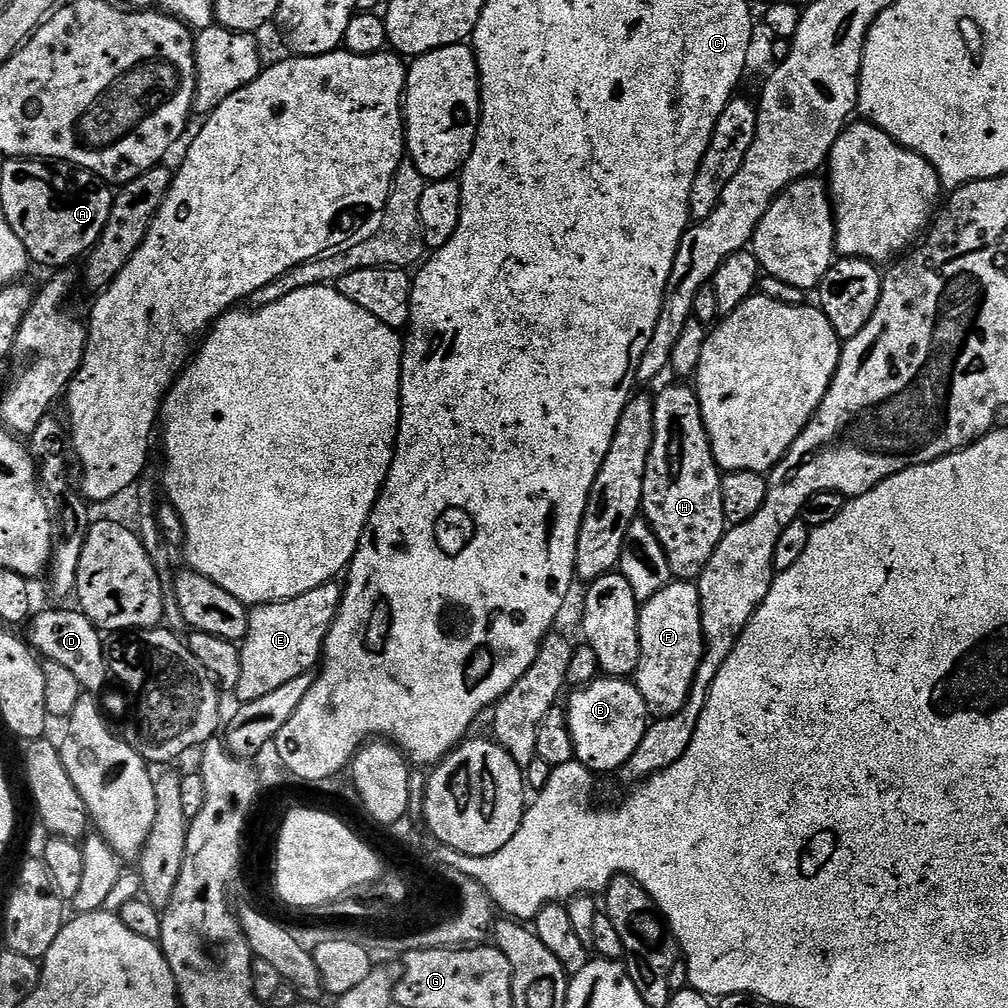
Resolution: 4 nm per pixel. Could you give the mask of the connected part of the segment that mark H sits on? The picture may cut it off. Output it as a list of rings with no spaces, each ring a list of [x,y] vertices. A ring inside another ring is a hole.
[[[676,382],[680,384],[672,384],[669,388],[661,390],[657,396],[654,396],[654,446],[650,450],[650,458],[646,462],[646,478],[642,482],[642,502],[640,503],[642,509],[642,516],[648,521],[654,534],[657,535],[658,542],[665,548],[666,558],[669,560],[669,568],[672,571],[673,577],[680,582],[695,581],[702,573],[704,568],[710,562],[710,558],[714,554],[714,550],[718,546],[720,539],[724,537],[726,531],[726,521],[724,518],[724,511],[722,510],[722,469],[716,464],[716,459],[712,453],[710,446],[710,438],[708,431],[704,425],[702,418],[702,410],[700,409],[700,399],[696,397],[695,387],[686,385],[684,382]]]

